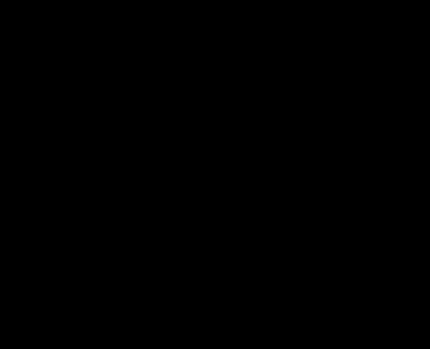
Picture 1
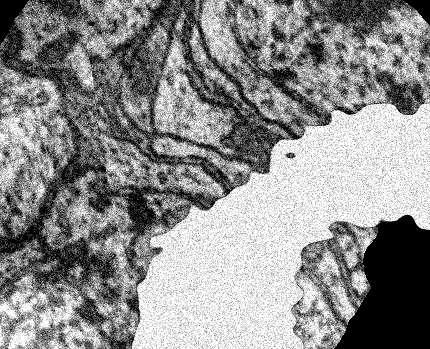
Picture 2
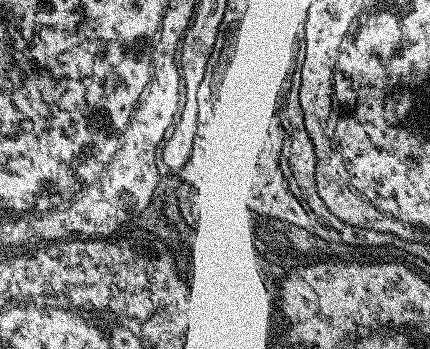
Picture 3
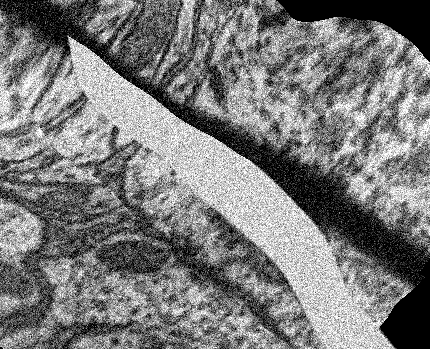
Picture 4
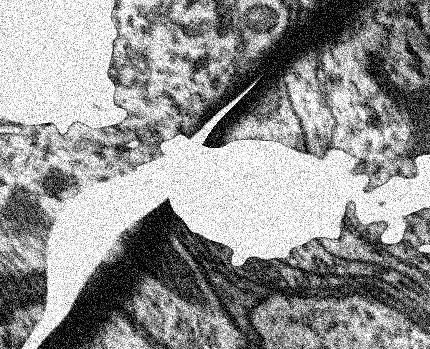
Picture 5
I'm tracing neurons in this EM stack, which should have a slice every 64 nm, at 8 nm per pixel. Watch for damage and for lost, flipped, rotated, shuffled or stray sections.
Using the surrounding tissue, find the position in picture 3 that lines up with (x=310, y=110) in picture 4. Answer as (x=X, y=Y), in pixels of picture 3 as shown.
(x=43, y=7)

